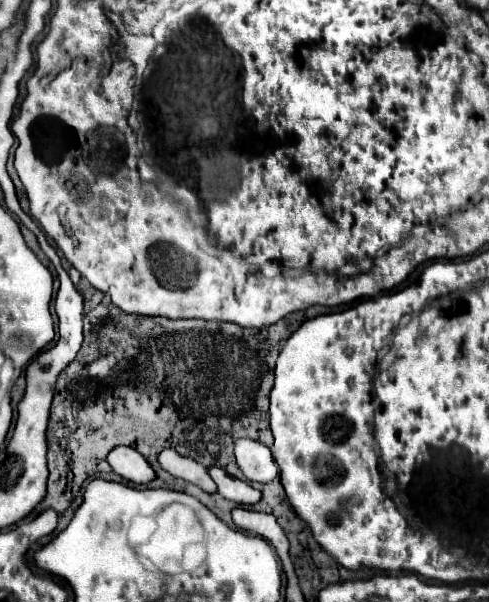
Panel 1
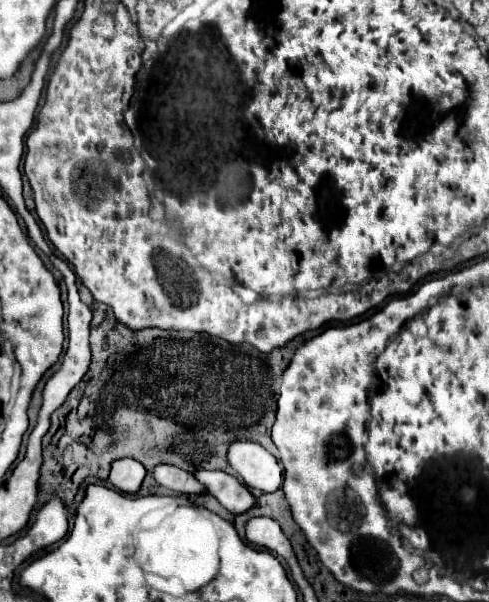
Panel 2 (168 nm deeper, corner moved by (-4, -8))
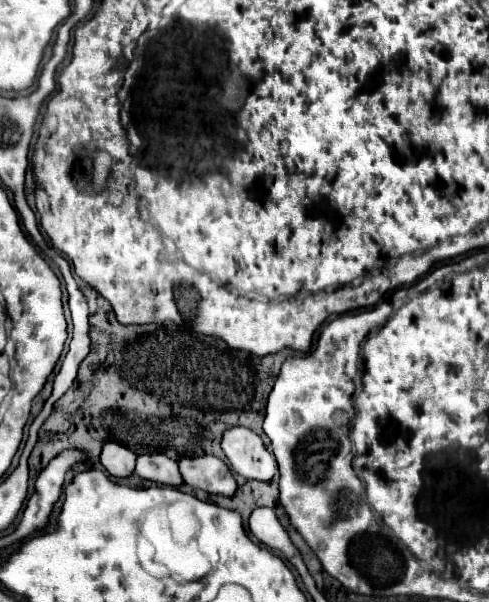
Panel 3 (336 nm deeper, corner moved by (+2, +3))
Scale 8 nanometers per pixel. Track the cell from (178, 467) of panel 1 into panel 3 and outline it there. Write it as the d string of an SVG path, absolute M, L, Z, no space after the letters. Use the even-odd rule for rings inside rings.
M161 452L141 454L137 458L135 474L139 474L145 480L153 480L153 482L167 484L167 486L179 486L179 484L183 484L177 462L171 460L169 456L161 454Z

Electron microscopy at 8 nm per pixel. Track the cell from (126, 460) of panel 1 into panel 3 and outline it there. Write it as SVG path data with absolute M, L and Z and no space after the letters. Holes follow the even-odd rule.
M107 442L101 452L101 464L115 478L131 476L133 468L135 468L135 458L137 456L119 442Z

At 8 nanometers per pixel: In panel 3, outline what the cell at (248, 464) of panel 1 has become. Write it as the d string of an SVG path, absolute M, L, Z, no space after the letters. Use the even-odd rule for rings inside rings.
M233 426L225 430L221 448L229 460L231 470L235 470L247 480L271 480L277 470L275 456L265 448L263 440L249 428Z

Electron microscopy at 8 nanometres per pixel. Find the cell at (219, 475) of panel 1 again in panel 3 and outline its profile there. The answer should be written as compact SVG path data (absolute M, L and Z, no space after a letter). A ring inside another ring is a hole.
M215 456L181 458L179 472L187 486L205 490L209 494L233 496L237 490L237 482L231 476L227 464Z

